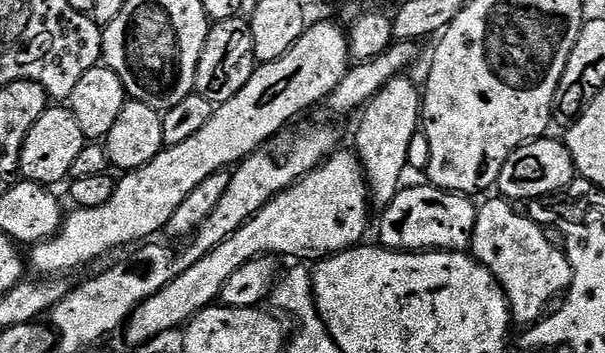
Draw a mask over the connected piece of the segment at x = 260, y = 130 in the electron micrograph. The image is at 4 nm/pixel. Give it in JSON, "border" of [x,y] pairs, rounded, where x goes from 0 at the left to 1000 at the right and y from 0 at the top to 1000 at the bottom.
{"border":[[[521,65],[516,76],[512,68],[502,85],[498,108],[458,173],[423,187],[412,229],[405,229],[405,241],[392,266],[379,275],[379,286],[360,295],[350,312],[345,343],[339,343],[336,363],[329,374],[319,377],[319,388],[312,388],[312,399],[299,399],[299,411],[271,416],[260,445],[253,445],[253,456],[246,456],[246,467],[225,484],[208,487],[192,516],[187,558],[180,558],[180,569],[174,569],[174,581],[119,595],[119,609],[116,601],[106,618],[104,640],[91,666],[50,703],[50,754],[53,745],[66,768],[66,782],[104,785],[112,776],[109,768],[124,768],[129,756],[137,756],[142,745],[150,745],[155,734],[164,734],[169,722],[193,708],[195,700],[212,697],[210,703],[215,703],[231,683],[243,683],[261,669],[256,663],[261,654],[268,657],[286,615],[286,603],[293,603],[293,581],[299,581],[299,569],[306,569],[306,558],[312,558],[312,547],[319,547],[319,535],[326,535],[326,524],[332,524],[332,513],[364,493],[383,467],[400,462],[410,439],[421,436],[423,428],[441,411],[441,402],[479,337],[491,334],[499,314],[511,312],[519,292],[532,295],[567,227],[575,195],[575,91],[569,79],[565,88],[554,65]]]}

